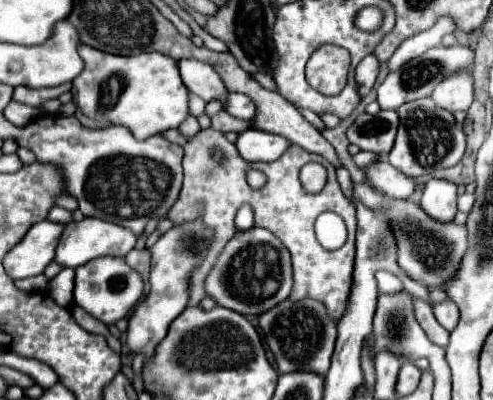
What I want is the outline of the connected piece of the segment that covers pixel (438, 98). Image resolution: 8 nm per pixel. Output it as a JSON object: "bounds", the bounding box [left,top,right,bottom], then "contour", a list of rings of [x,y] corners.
{"bounds":[431,72,473,112],"contour":[[[461,72],[461,76],[449,76],[447,80],[441,80],[431,98],[443,110],[467,112],[473,102],[473,74]]]}

